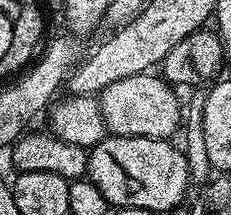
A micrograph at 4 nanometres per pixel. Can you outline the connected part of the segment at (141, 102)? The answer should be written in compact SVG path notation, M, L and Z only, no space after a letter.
M155 73L113 81L113 85L104 89L105 99L98 99L108 132L125 137L171 139L179 127L179 99L175 96L175 91L172 84Z

